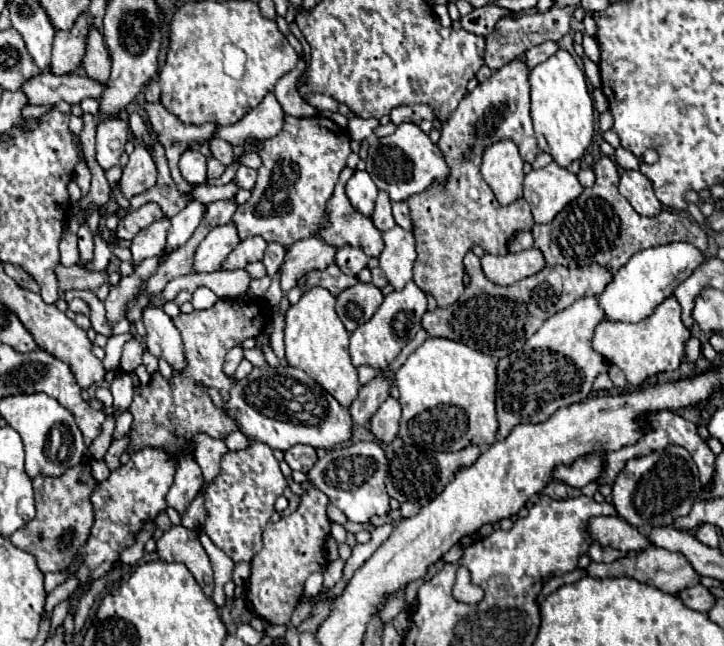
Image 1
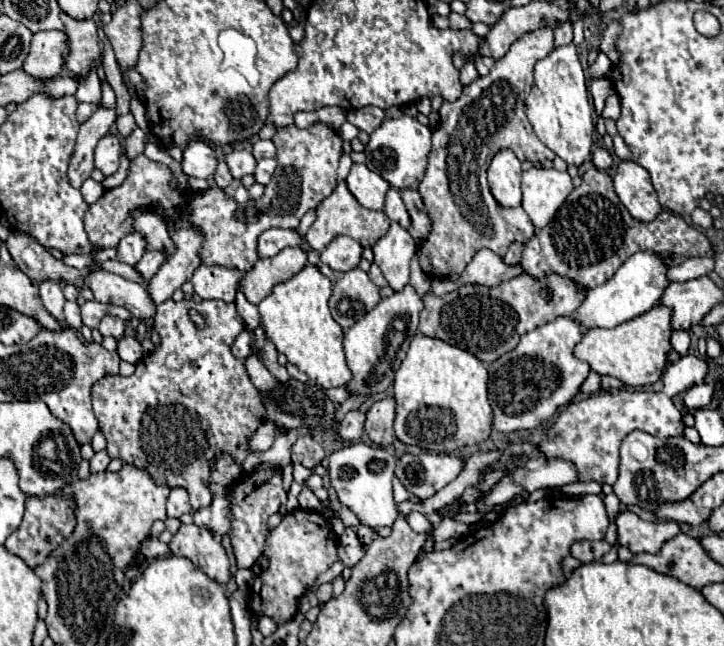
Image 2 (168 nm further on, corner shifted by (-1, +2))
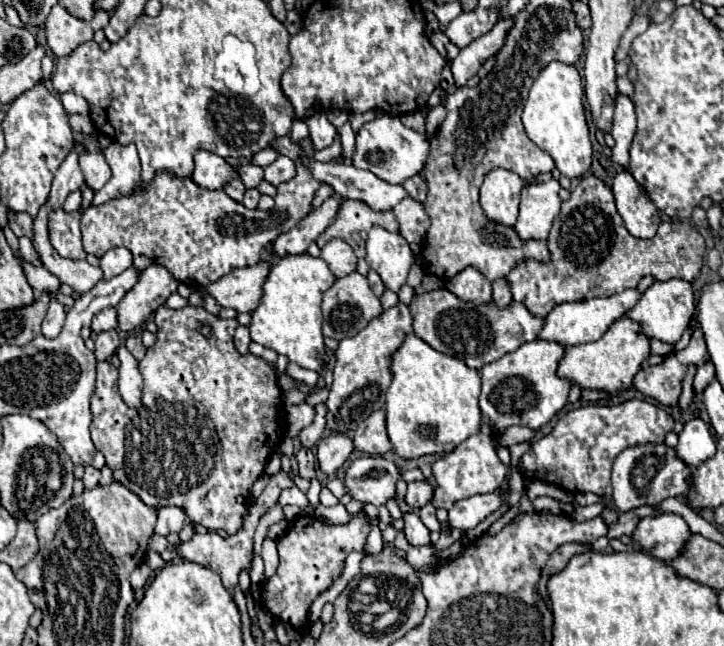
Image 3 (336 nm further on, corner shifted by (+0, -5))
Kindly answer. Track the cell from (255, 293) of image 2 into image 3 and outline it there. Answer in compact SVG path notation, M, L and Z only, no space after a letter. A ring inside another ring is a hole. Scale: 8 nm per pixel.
M260 262L250 268L238 268L222 276L222 280L210 282L204 288L194 288L188 296L188 304L202 306L204 296L212 296L222 308L252 312L258 306L258 296L262 296L262 280L266 280L268 270L270 262Z

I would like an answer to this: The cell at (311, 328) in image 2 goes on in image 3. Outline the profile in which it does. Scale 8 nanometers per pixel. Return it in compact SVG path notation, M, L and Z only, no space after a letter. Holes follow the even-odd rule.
M306 252L278 258L278 262L270 266L262 286L260 304L250 314L252 320L248 328L252 340L278 354L286 354L290 362L296 362L300 368L310 368L322 374L324 364L320 352L324 350L324 336L320 302L322 294L334 284L334 280L334 274L322 258L314 258Z

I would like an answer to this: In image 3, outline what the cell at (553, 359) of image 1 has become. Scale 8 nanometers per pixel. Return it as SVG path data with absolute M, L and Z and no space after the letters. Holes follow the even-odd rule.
M534 340L522 344L516 352L508 352L500 360L490 362L480 370L480 410L496 432L504 432L514 424L540 428L566 406L568 390L572 384L556 376L556 368L562 356L564 348L560 344Z

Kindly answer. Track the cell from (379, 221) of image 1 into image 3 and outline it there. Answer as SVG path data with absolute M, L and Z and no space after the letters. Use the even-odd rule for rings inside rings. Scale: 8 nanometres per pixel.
M406 196L396 208L394 214L400 222L400 234L408 242L422 242L426 236L426 230L430 226L430 218L426 214L426 208L422 202Z

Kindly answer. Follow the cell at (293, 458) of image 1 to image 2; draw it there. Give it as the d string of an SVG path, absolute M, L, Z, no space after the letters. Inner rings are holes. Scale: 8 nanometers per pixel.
M301 435L291 447L291 461L301 463L307 469L313 469L315 465L319 465L323 457L325 457L323 447L311 435Z

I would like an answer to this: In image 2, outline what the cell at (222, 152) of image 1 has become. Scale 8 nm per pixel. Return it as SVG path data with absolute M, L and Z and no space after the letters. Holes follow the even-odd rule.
M233 149L231 153L227 153L225 155L225 163L227 163L227 167L229 167L229 171L231 171L231 175L235 179L241 179L247 173L253 173L255 165L257 165L253 155L249 151L245 151L245 149L243 151Z

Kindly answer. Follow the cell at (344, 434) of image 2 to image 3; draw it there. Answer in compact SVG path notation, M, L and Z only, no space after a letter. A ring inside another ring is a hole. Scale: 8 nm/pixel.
M328 434L326 438L320 440L316 448L320 470L328 476L336 474L344 466L352 450L354 450L354 444L346 434Z

